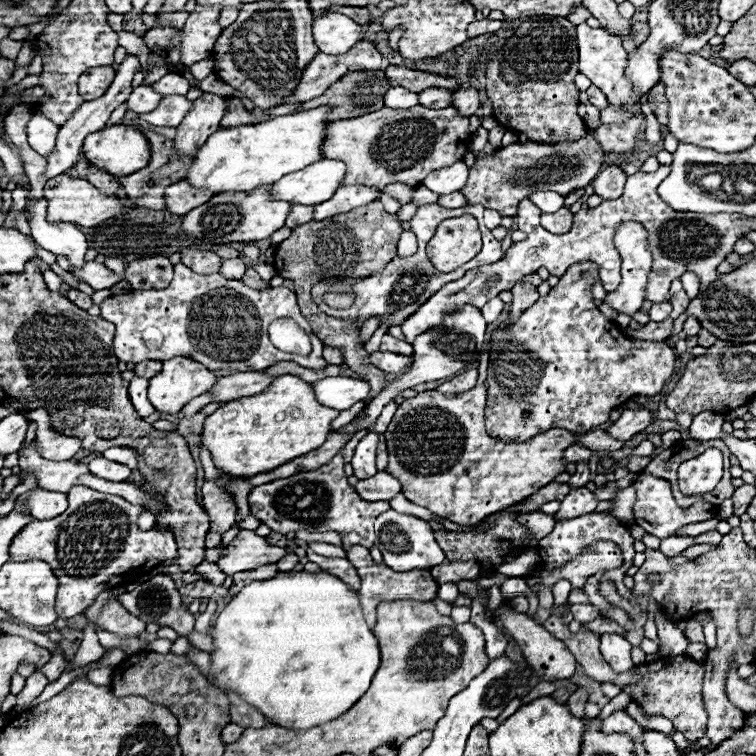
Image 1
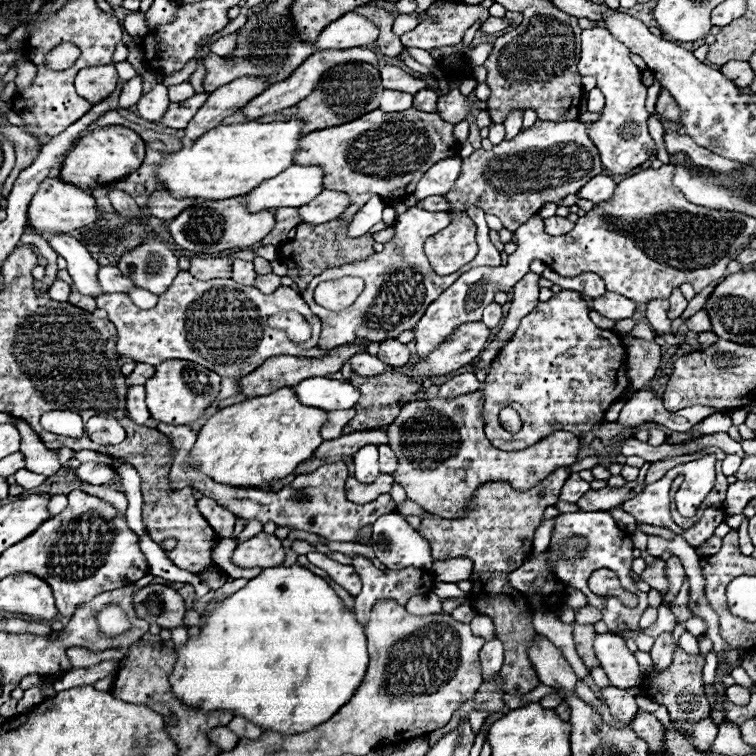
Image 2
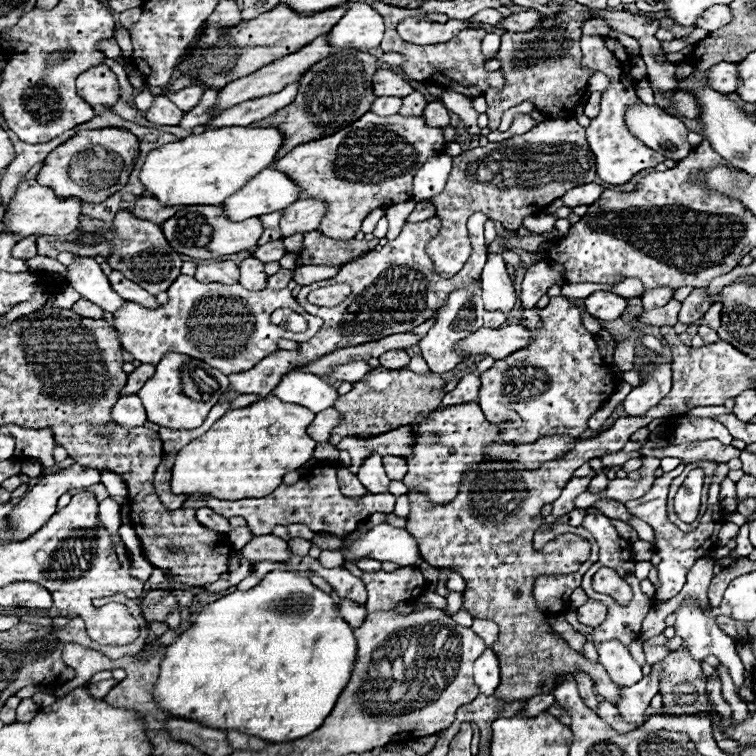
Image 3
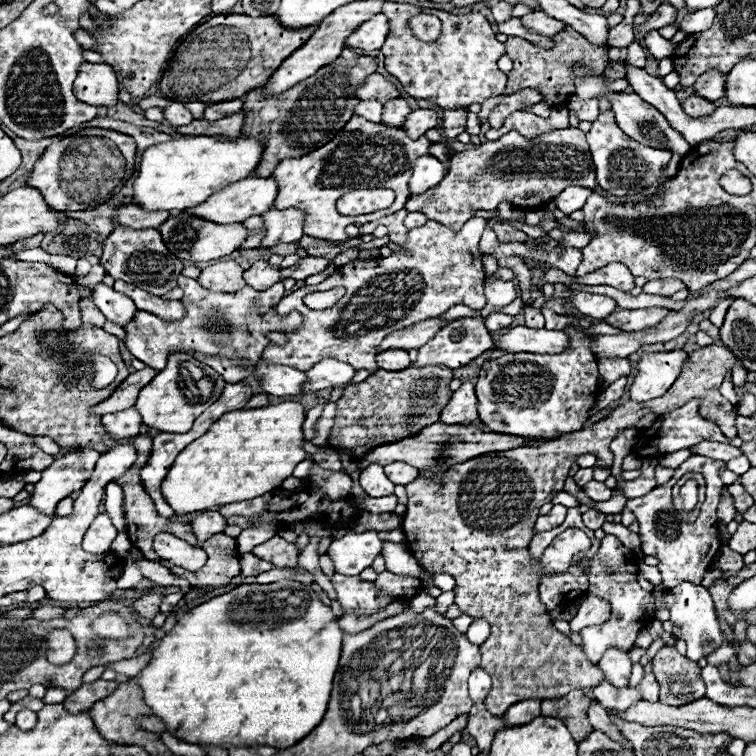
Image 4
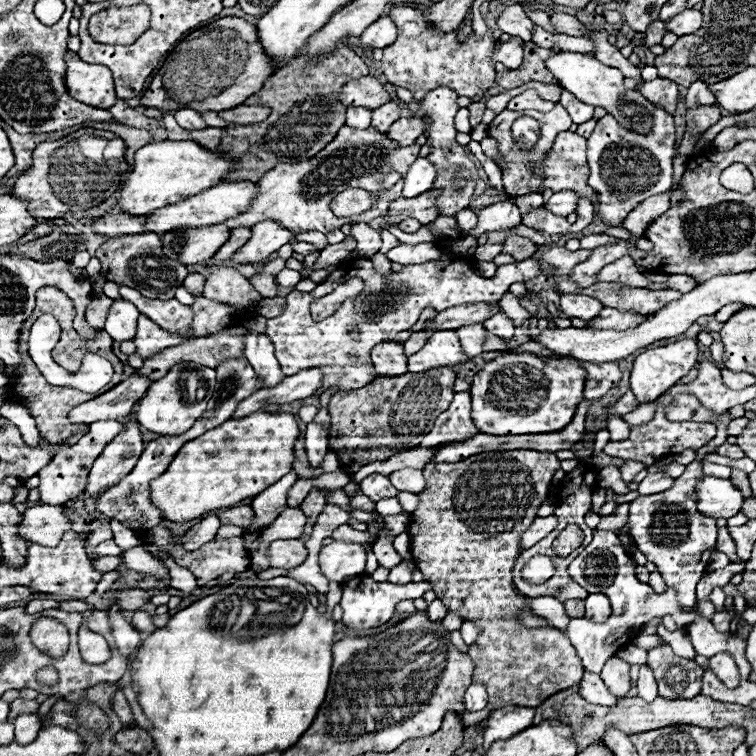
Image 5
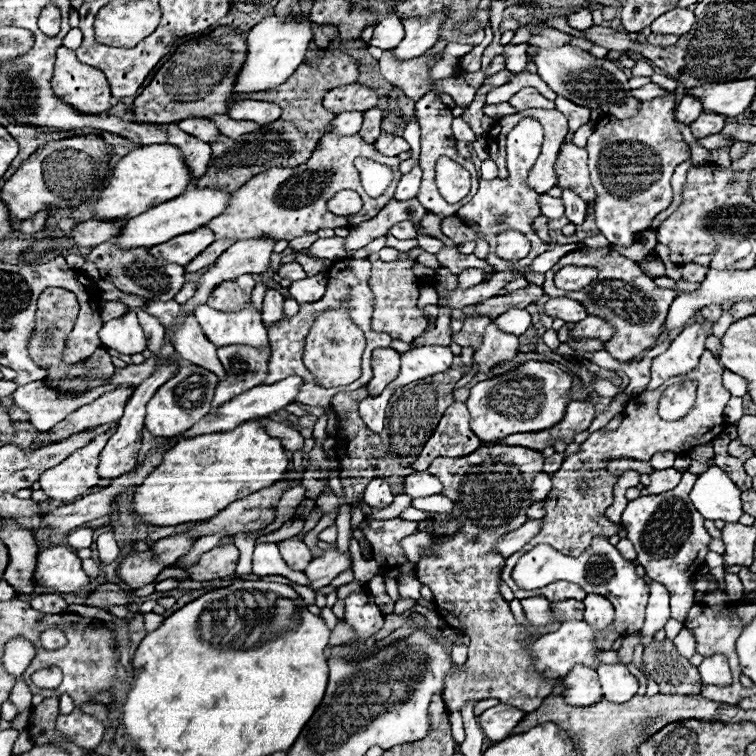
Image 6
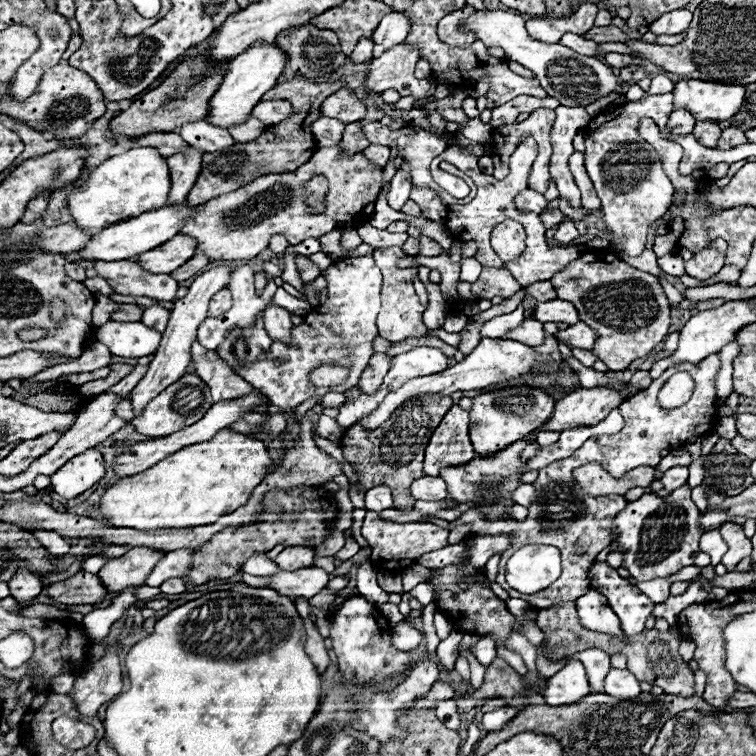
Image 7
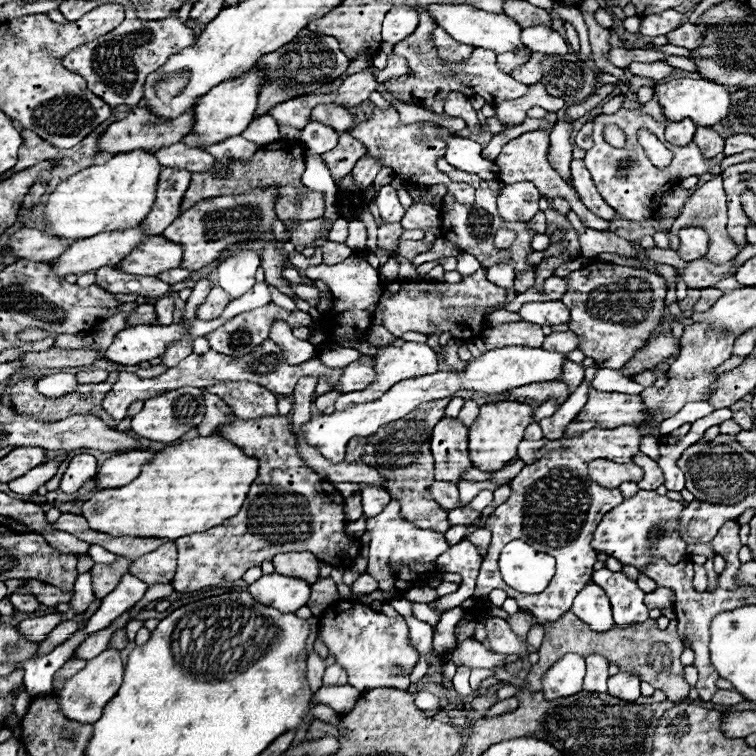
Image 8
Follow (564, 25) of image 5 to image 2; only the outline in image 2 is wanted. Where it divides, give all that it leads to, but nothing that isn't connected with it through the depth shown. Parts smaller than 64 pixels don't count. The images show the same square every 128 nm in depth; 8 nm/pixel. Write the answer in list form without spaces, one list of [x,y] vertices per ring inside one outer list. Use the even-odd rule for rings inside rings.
[[[490,16],[490,18],[480,26],[480,30],[486,32],[486,34],[494,34],[494,32],[500,32],[500,30],[504,30],[504,28],[508,28],[508,26],[512,26],[512,20]]]

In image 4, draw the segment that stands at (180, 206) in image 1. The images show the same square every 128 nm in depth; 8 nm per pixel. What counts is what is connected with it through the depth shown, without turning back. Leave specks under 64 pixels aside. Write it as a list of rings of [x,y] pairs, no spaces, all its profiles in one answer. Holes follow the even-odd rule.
[[[128,204],[116,210],[112,222],[132,230],[144,230],[144,228],[158,228],[168,218],[170,218],[170,212],[146,212],[146,210],[140,210],[140,206],[136,204]]]

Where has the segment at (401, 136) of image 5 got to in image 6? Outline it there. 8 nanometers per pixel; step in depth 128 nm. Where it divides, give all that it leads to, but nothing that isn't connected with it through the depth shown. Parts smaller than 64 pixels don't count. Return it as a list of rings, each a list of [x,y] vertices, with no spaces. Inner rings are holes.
[[[386,132],[380,134],[380,138],[374,142],[376,150],[382,154],[382,156],[398,156],[400,152],[406,152],[410,150],[408,142],[404,138],[398,138],[398,136],[388,136]]]

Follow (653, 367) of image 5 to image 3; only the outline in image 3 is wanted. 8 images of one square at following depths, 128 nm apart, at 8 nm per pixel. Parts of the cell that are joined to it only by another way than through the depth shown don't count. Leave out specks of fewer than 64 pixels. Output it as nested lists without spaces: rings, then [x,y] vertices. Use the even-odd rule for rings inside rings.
[[[672,362],[658,364],[646,376],[644,384],[632,388],[632,392],[624,398],[626,414],[630,416],[644,414],[652,406],[656,406],[656,402],[660,402],[660,398],[664,398],[670,390],[670,372],[672,372]]]

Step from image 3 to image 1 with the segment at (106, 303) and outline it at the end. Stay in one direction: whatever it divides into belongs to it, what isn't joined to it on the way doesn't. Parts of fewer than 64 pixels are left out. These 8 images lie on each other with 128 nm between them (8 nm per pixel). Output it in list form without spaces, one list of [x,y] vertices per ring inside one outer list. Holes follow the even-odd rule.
[[[28,200],[28,208],[32,206],[32,218],[30,218],[30,230],[32,238],[36,240],[38,246],[44,250],[56,254],[56,256],[66,256],[72,266],[80,268],[84,266],[84,254],[88,250],[84,234],[74,226],[74,224],[50,224],[46,220],[46,200]]]

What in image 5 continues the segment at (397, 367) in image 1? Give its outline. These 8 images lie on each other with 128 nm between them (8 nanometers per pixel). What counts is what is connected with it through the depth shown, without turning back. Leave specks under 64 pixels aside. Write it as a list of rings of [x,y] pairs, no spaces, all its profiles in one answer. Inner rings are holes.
[[[316,368],[298,372],[294,376],[286,376],[278,386],[260,388],[244,402],[240,402],[232,418],[244,418],[256,410],[264,410],[268,404],[290,404],[296,400],[304,400],[312,396],[316,388],[320,388],[320,380],[322,380],[322,374]]]

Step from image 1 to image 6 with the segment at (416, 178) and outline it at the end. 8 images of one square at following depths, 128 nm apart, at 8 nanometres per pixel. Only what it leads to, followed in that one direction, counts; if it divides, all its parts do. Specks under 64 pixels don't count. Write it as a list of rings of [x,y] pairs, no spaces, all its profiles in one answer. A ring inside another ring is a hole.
[[[326,134],[314,154],[308,158],[308,162],[292,168],[268,168],[262,174],[256,174],[250,178],[242,188],[232,192],[228,206],[222,214],[212,218],[206,228],[214,232],[216,240],[250,240],[250,238],[274,238],[274,240],[294,240],[298,236],[306,236],[312,232],[318,232],[320,228],[340,228],[340,226],[356,226],[360,222],[366,222],[374,218],[384,204],[392,198],[396,182],[400,182],[402,174],[398,172],[398,158],[384,158],[376,154],[374,144],[366,144],[364,140],[354,136],[334,136]],[[358,156],[370,158],[374,162],[386,164],[392,168],[394,178],[392,184],[386,188],[386,192],[378,198],[370,198],[360,184],[360,176],[354,168],[354,160]],[[340,190],[354,190],[362,196],[362,210],[358,214],[350,216],[336,216],[328,210],[328,200],[334,198]]]

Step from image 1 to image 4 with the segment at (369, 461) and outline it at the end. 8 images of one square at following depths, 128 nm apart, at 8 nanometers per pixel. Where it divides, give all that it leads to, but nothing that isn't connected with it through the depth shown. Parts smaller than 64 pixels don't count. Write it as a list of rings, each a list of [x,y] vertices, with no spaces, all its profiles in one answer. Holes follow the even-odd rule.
[[[370,464],[360,474],[360,484],[374,498],[380,498],[384,494],[394,494],[394,484],[388,482],[388,478],[384,474],[384,468],[380,464]]]

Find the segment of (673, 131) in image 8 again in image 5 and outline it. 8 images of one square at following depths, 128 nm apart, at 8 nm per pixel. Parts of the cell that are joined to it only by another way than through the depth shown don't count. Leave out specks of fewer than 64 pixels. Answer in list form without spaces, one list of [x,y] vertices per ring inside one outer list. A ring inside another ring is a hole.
[[[694,82],[688,88],[688,94],[686,94],[686,110],[692,110],[696,106],[710,106],[714,102],[716,100],[712,98],[712,92],[708,90],[708,84],[706,82]]]

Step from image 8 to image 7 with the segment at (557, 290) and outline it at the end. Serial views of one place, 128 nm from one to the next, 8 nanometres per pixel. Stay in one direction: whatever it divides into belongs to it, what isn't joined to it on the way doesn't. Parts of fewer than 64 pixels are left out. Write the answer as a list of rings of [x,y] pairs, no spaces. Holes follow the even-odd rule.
[[[550,280],[544,282],[534,282],[530,286],[526,286],[526,296],[530,294],[530,298],[538,300],[538,302],[546,302],[548,298],[556,298],[556,288],[552,286]]]

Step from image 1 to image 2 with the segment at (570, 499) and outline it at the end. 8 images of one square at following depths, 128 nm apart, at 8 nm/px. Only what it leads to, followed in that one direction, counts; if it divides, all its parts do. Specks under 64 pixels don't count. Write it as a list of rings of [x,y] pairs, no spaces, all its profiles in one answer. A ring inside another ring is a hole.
[[[628,484],[624,486],[606,486],[602,490],[588,490],[576,504],[584,512],[596,512],[596,510],[610,510],[614,506],[620,506],[626,498],[634,498],[634,488]]]

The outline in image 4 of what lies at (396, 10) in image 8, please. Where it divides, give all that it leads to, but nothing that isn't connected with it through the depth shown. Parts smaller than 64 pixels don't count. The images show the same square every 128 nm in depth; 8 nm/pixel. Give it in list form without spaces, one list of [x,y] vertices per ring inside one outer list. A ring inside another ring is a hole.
[[[376,14],[368,22],[364,22],[348,40],[346,46],[360,50],[378,50],[390,32],[388,18],[384,14]]]

